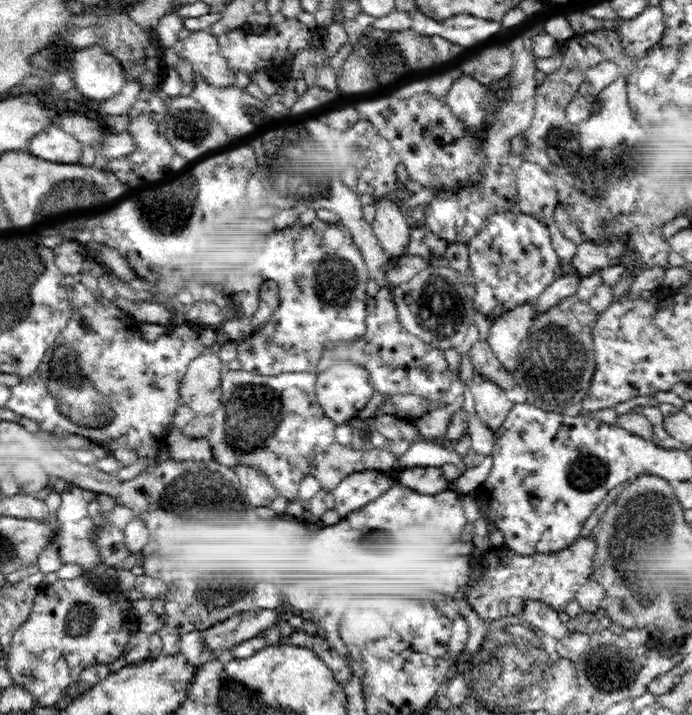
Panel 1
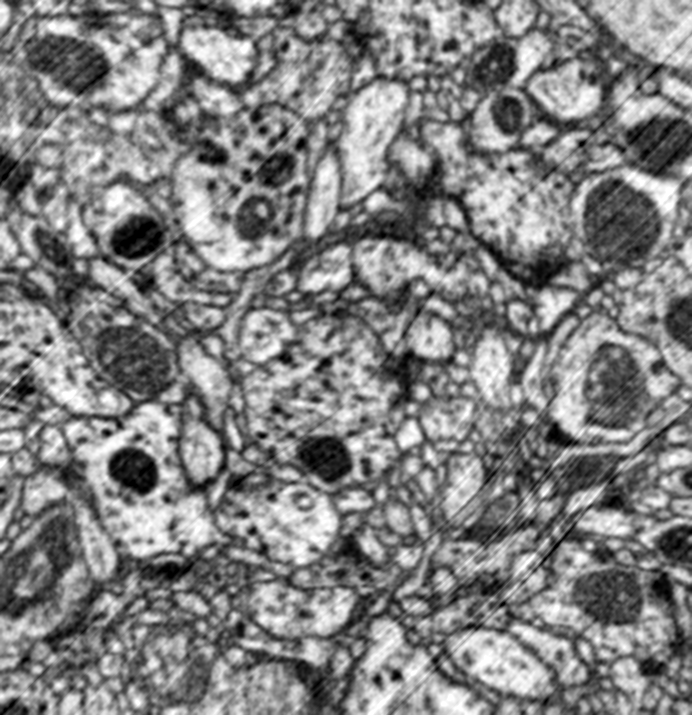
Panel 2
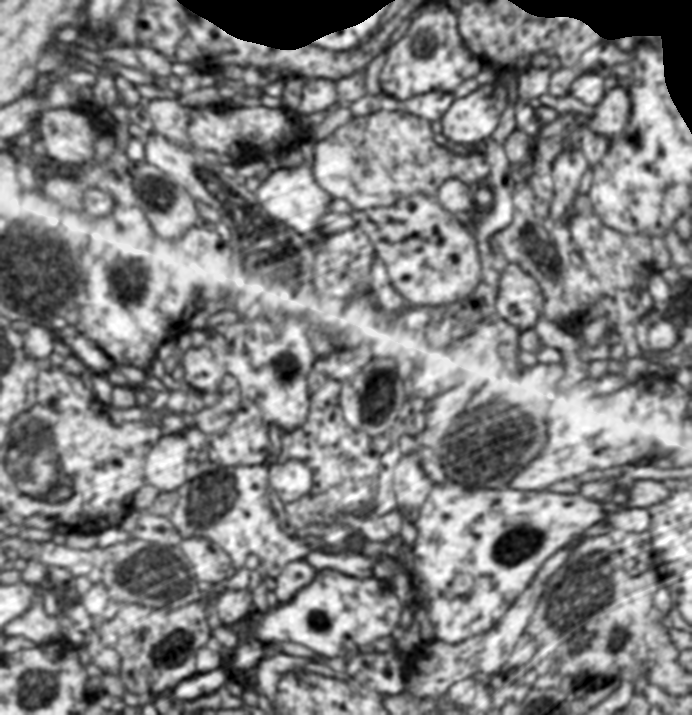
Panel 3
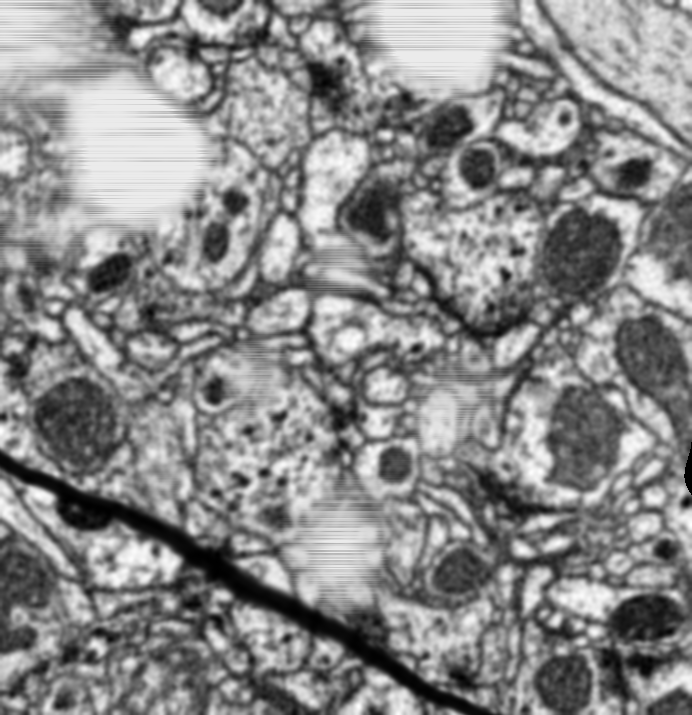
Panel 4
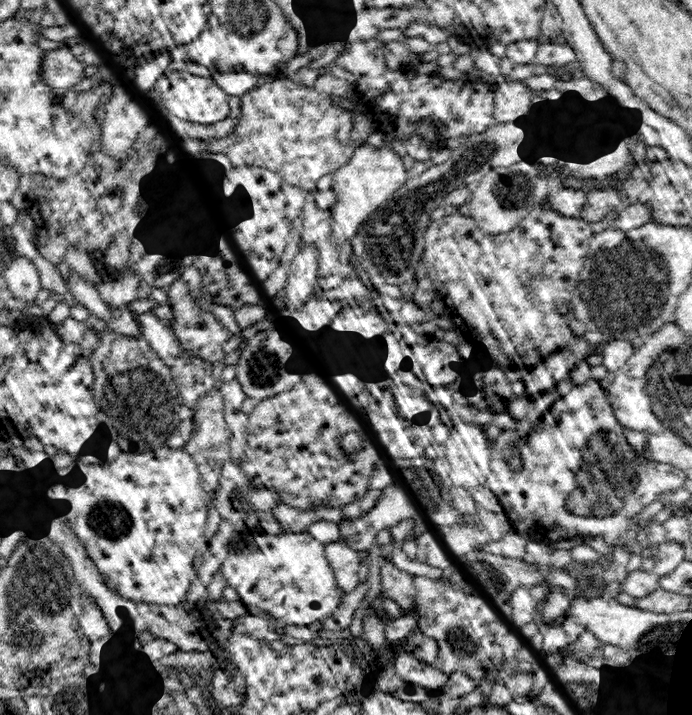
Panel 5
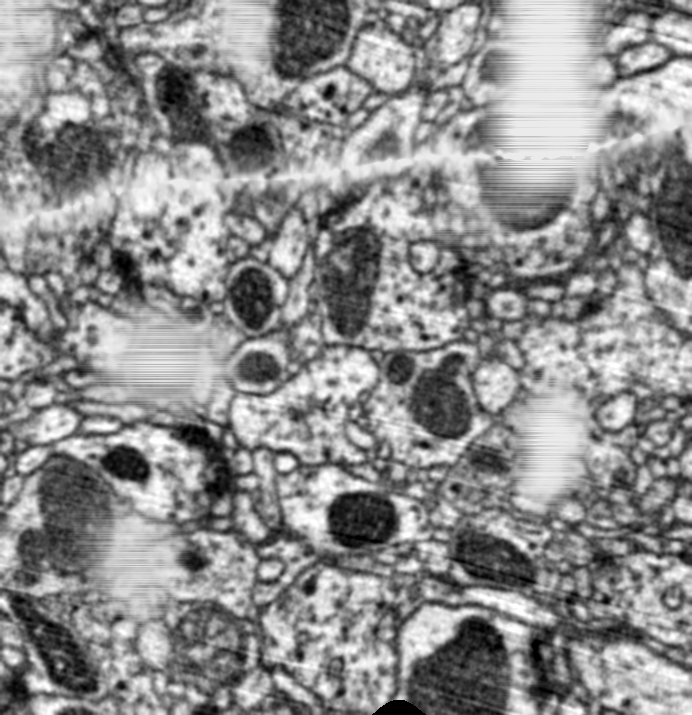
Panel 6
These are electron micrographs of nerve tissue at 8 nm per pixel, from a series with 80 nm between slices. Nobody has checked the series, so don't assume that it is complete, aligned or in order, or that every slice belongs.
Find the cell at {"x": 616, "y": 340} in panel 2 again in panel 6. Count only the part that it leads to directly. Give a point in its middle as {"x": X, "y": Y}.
{"x": 583, "y": 365}

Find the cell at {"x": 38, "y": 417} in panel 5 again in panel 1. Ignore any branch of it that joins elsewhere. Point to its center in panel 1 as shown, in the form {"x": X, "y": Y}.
{"x": 639, "y": 346}

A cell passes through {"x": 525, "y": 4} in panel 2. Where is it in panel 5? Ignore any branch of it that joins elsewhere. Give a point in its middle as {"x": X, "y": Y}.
{"x": 512, "y": 101}

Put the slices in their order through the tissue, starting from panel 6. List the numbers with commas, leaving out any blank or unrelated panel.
6, 1, 3, 5, 4, 2

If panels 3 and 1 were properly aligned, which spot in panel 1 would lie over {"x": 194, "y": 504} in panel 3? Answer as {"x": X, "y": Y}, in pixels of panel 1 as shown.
{"x": 233, "y": 418}

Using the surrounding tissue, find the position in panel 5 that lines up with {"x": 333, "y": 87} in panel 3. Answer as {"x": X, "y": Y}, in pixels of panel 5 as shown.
{"x": 346, "y": 51}

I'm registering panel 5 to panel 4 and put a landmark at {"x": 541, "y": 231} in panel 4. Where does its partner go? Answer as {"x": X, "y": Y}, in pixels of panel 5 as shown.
{"x": 580, "y": 262}

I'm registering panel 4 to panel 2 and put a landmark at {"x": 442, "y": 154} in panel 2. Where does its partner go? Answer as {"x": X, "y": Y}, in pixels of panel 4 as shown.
{"x": 409, "y": 220}

